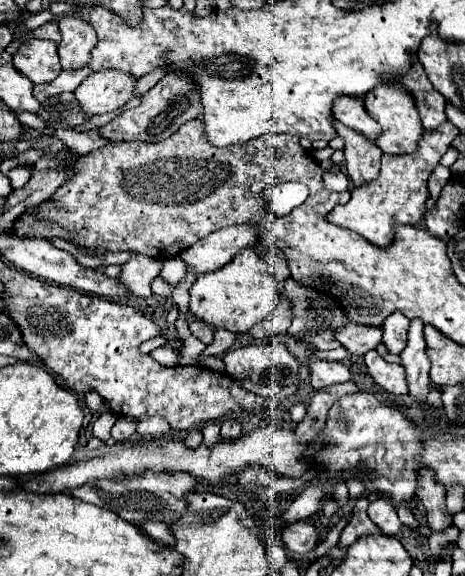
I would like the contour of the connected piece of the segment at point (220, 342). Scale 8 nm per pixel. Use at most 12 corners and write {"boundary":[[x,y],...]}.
{"boundary":[[215,329],[215,344],[206,347],[197,359],[221,355],[235,345],[235,335]]}

